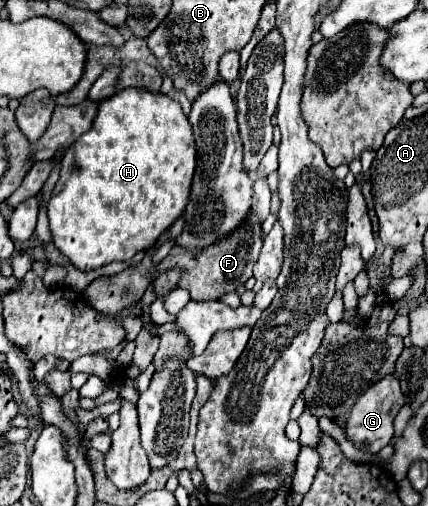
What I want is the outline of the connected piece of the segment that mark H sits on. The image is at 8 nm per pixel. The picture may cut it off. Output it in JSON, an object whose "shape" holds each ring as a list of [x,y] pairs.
{"shape":[[[125,88],[119,90],[115,96],[101,100],[99,108],[97,108],[97,118],[93,120],[93,126],[89,132],[81,134],[81,138],[77,138],[63,154],[61,160],[61,176],[59,182],[55,184],[55,190],[51,194],[51,200],[47,204],[47,214],[49,214],[49,230],[53,236],[53,244],[59,248],[61,254],[65,254],[71,264],[79,270],[95,270],[101,268],[105,264],[111,262],[125,262],[131,260],[137,252],[147,250],[151,244],[155,244],[155,240],[183,214],[187,202],[189,202],[189,190],[191,190],[191,180],[193,180],[193,172],[195,172],[195,142],[193,142],[193,130],[189,126],[187,116],[181,110],[181,104],[165,94],[153,94],[149,90],[141,90],[141,88]]]}

